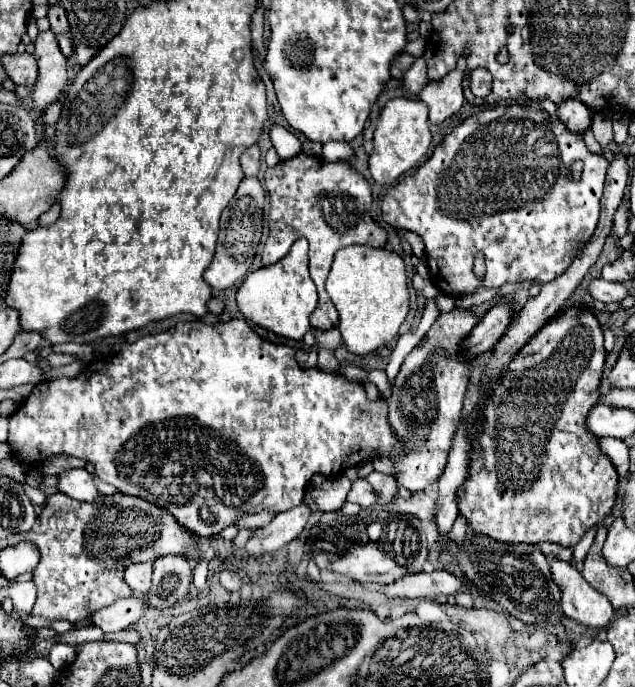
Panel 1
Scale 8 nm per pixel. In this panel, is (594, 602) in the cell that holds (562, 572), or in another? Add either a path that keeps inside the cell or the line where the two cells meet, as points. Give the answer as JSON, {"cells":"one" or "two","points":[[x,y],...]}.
{"cells":"one","points":[[578,588]]}

